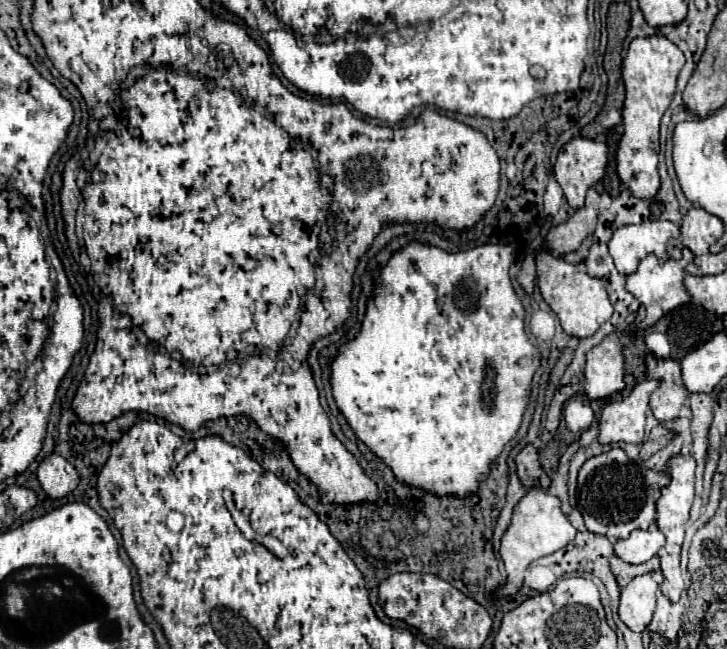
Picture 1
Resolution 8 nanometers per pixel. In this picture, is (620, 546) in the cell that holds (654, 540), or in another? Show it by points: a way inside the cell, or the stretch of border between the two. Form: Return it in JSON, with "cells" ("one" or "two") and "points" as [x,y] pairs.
{"cells":"one","points":[[651,538]]}

